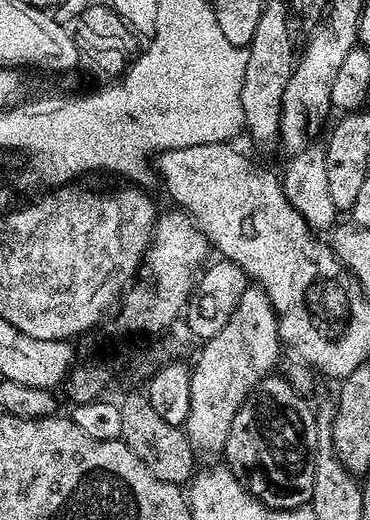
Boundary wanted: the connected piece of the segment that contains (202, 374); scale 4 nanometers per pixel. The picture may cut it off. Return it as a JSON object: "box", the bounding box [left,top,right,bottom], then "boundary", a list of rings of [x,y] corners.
{"box":[185,285,281,456],"boundary":[[[248,285],[241,293],[241,305],[221,333],[202,344],[203,352],[191,370],[191,401],[185,424],[191,446],[200,456],[219,455],[229,437],[233,417],[261,380],[272,374],[281,348],[281,328],[276,308],[258,285]]]}

